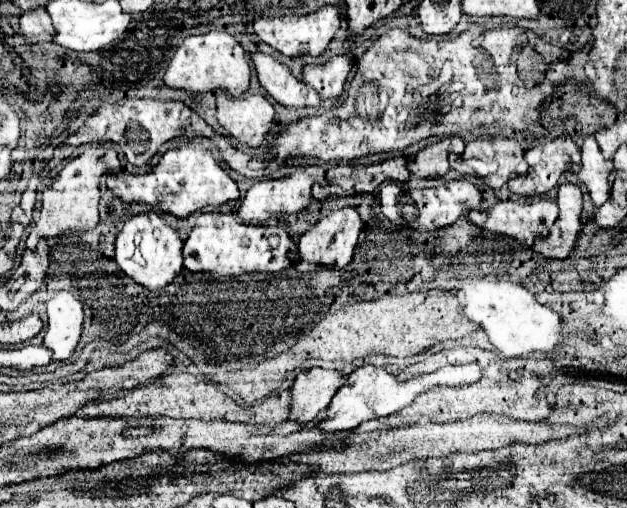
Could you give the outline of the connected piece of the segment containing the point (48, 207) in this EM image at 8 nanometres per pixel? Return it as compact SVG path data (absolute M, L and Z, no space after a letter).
M104 144L100 146L86 146L82 156L70 160L62 172L52 180L52 186L44 190L42 194L42 208L38 214L38 222L34 226L33 232L28 234L27 248L36 250L38 238L56 238L62 234L68 234L68 230L76 232L86 232L90 228L96 228L100 222L98 214L98 202L100 202L100 178L104 174L120 172L122 168L118 166L118 154Z

